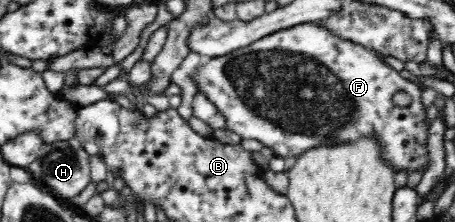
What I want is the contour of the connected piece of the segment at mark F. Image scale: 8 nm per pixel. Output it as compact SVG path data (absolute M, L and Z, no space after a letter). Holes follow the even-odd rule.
M317 21L295 25L277 33L271 33L269 36L263 37L259 41L255 41L241 49L236 49L227 55L204 59L198 65L196 69L197 75L195 75L194 79L198 96L207 96L207 100L213 103L213 106L217 106L217 110L226 119L227 129L238 133L242 139L257 139L264 146L270 147L274 151L275 156L296 159L300 153L306 152L308 149L317 147L318 145L331 142L334 146L343 142L355 141L361 136L373 136L377 140L379 148L381 148L381 158L395 168L395 173L398 171L408 171L408 173L411 173L421 168L425 171L429 163L429 156L427 156L427 130L429 128L429 122L427 122L427 116L425 115L427 107L425 108L422 105L420 88L417 84L413 84L412 80L409 81L399 76L399 72L386 64L383 58L376 52L361 45L353 44L349 40L333 36L327 30L326 24L324 21ZM398 91L405 92L411 97L410 105L407 105L407 107L399 107L399 105L393 103L393 95Z

